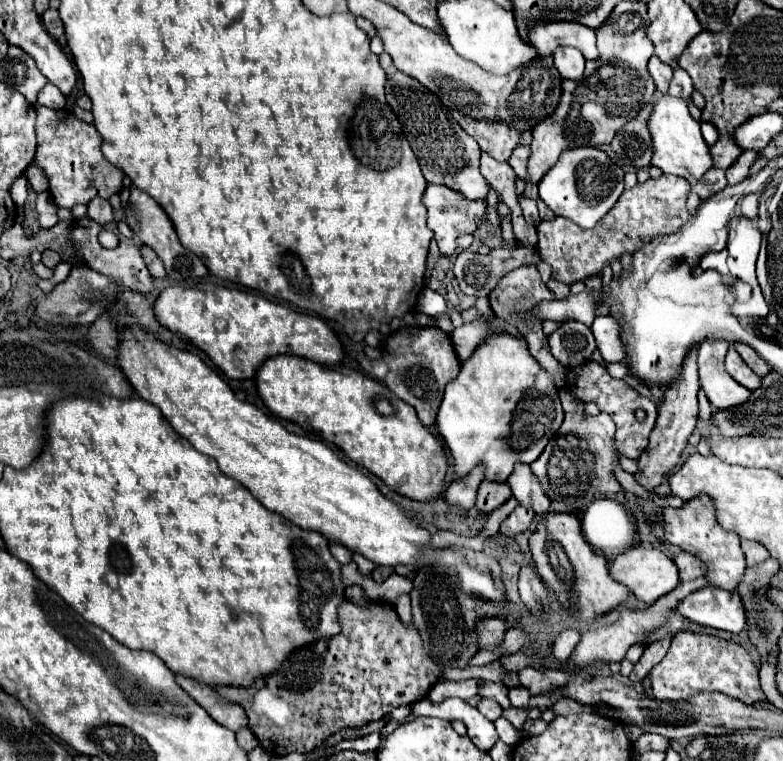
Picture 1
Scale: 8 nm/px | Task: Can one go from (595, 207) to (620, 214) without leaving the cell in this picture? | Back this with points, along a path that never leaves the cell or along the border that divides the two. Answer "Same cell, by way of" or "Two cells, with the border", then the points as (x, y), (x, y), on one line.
Two cells, with the border (556, 216), (565, 217), (565, 219), (573, 221), (574, 224), (579, 225), (583, 229), (592, 229), (617, 204), (624, 189)

